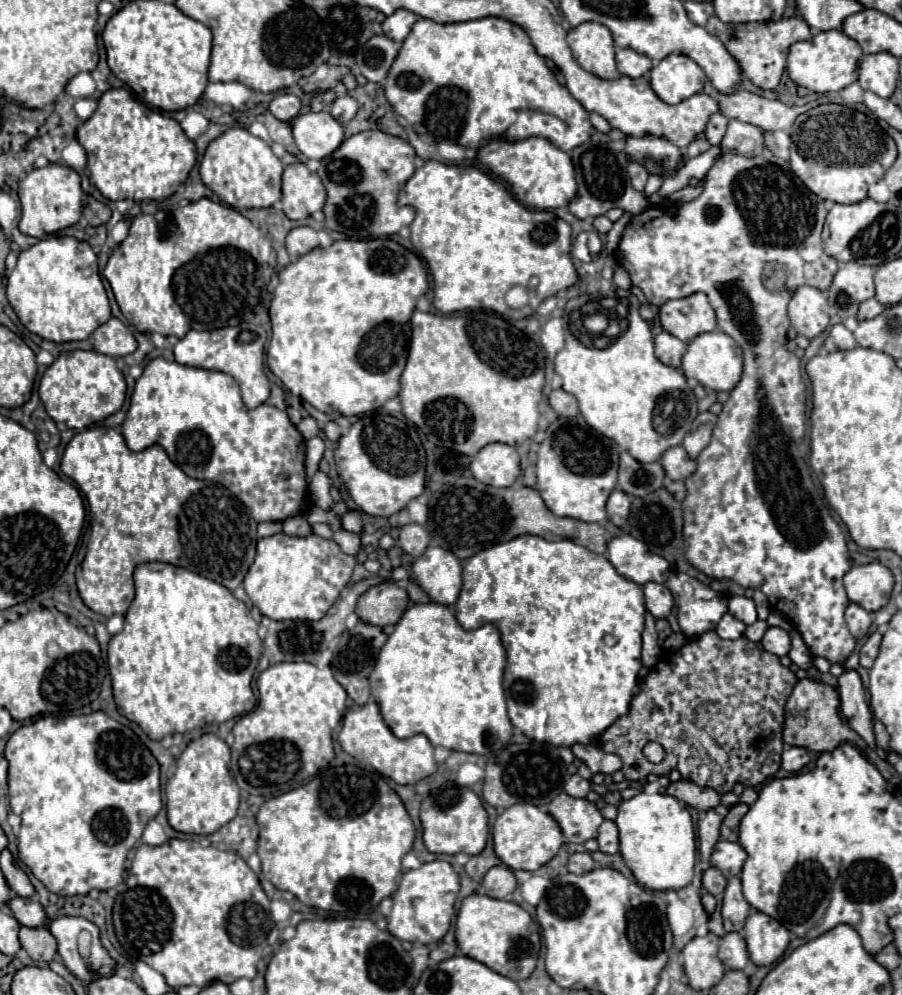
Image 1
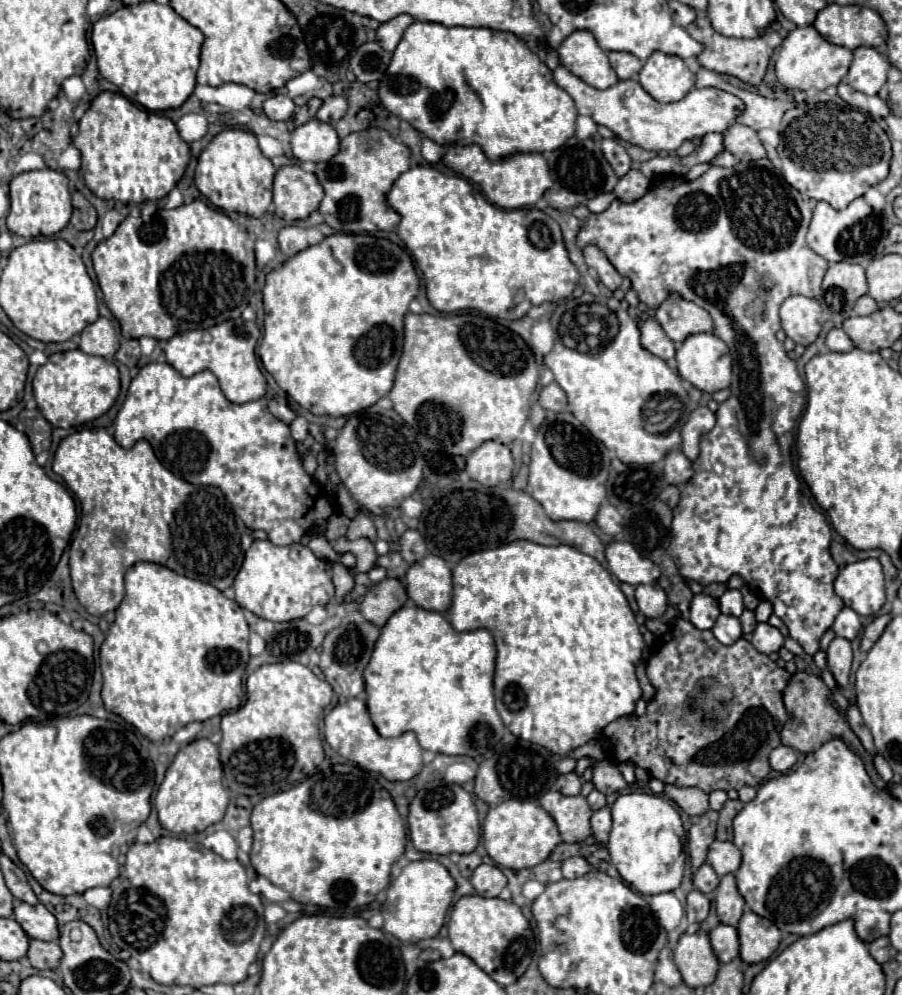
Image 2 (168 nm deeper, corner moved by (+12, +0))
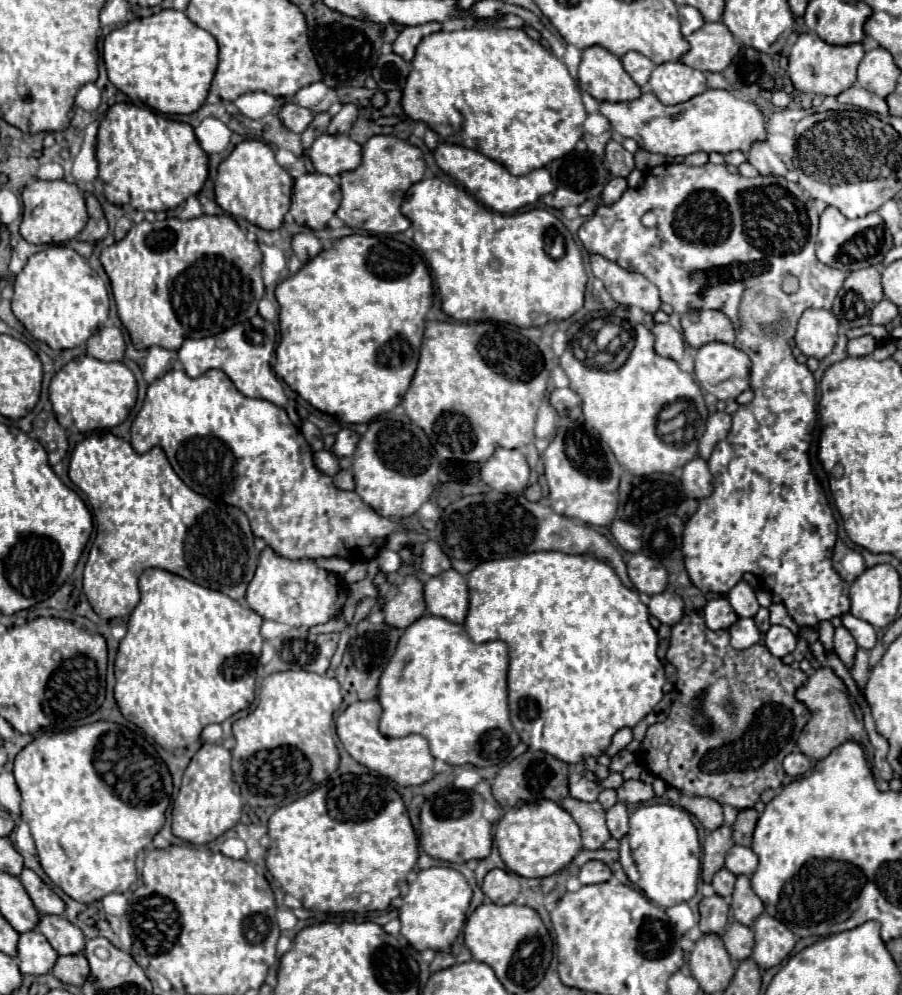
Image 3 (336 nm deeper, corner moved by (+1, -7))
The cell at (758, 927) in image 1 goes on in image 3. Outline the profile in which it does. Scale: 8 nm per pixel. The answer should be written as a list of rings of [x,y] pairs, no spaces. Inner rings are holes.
[[[760,914],[752,926],[754,932],[754,952],[752,958],[760,968],[772,968],[778,966],[782,960],[786,960],[796,944],[794,934],[782,922],[776,918],[770,918],[770,914]]]

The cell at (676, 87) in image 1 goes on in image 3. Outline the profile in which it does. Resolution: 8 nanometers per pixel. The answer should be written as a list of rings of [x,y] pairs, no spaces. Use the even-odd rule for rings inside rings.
[[[664,62],[654,68],[650,88],[662,104],[682,104],[706,90],[706,76],[684,62]]]

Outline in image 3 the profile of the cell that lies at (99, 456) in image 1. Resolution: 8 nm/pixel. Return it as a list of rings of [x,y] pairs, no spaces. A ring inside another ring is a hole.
[[[111,432],[100,436],[90,434],[72,450],[68,476],[86,494],[97,522],[98,534],[94,541],[102,541],[92,545],[83,572],[83,592],[100,618],[122,618],[136,608],[140,600],[138,576],[146,568],[162,568],[174,572],[204,588],[224,592],[234,600],[240,600],[244,596],[258,564],[258,552],[254,548],[254,534],[250,530],[248,518],[236,508],[224,508],[222,518],[218,506],[214,518],[214,502],[192,492],[176,476],[162,448],[152,448],[146,454],[138,454],[126,440]]]

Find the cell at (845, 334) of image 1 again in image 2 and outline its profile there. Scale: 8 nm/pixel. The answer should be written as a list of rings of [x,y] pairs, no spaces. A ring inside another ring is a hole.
[[[831,329],[827,333],[827,339],[825,339],[825,345],[829,347],[829,351],[837,351],[837,353],[847,353],[851,351],[855,345],[851,343],[849,335],[843,331],[843,329]]]

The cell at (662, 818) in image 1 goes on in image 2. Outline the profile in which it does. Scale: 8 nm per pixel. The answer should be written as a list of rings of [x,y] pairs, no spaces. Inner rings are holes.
[[[627,793],[613,803],[611,813],[613,829],[607,840],[607,851],[619,875],[643,895],[675,891],[683,879],[685,829],[673,804],[659,795]]]

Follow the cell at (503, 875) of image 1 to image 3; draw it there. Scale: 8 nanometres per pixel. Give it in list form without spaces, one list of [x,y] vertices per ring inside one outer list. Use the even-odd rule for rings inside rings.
[[[490,870],[482,882],[482,892],[494,902],[494,904],[512,904],[520,894],[520,884],[514,874],[508,870]]]

